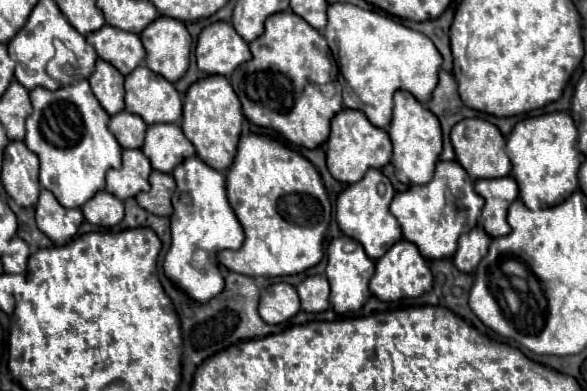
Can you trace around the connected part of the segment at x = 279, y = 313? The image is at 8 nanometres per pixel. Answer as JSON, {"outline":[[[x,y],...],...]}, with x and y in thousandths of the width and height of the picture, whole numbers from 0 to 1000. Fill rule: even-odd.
{"outline":[[[467,724],[450,739],[440,780],[443,811],[457,831],[474,831],[491,821],[511,795],[511,765],[497,729],[491,724]]]}

